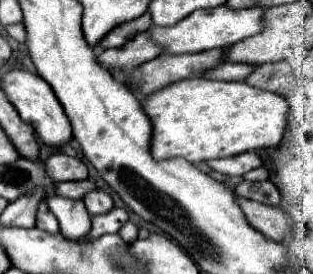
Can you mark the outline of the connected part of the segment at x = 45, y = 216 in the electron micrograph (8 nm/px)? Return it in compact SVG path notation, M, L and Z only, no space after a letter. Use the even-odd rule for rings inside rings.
M41 202L41 204L39 204L39 210L37 210L37 228L45 230L45 232L59 234L59 222L57 222L57 218L49 212L49 208L47 208L45 202Z

